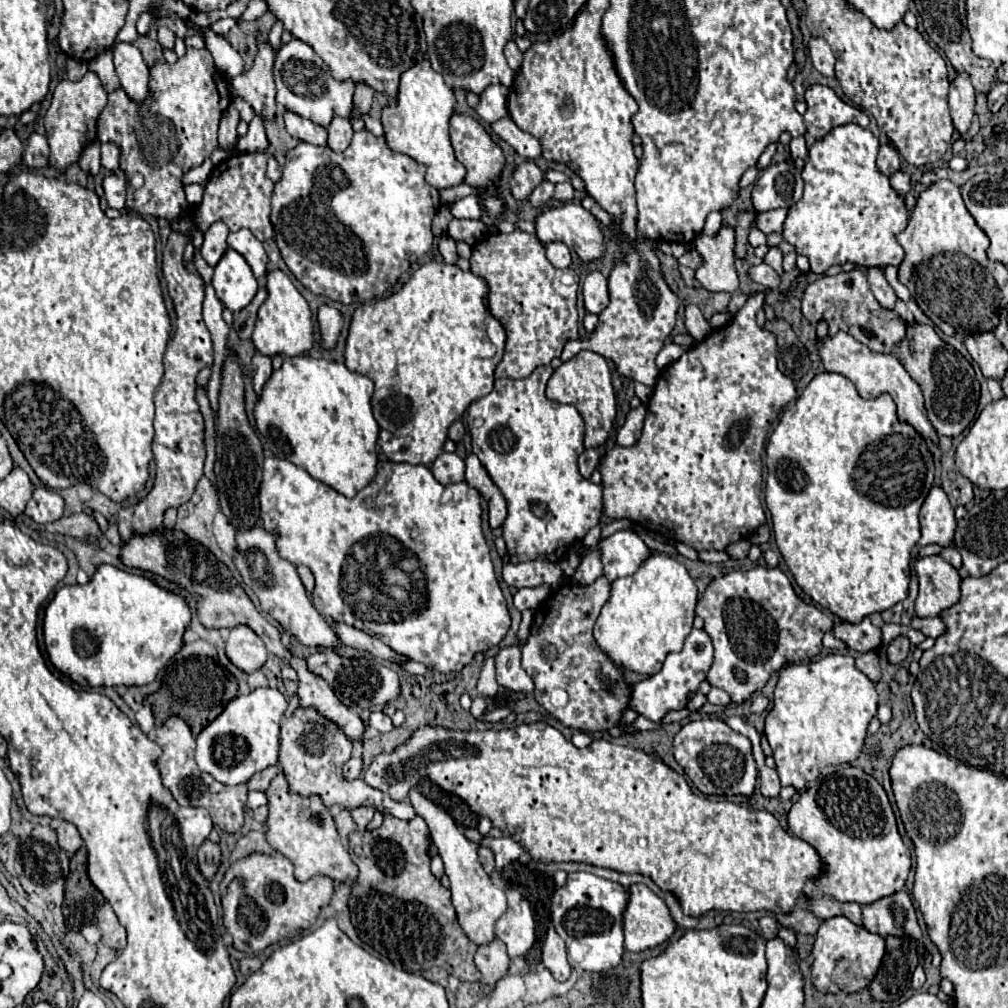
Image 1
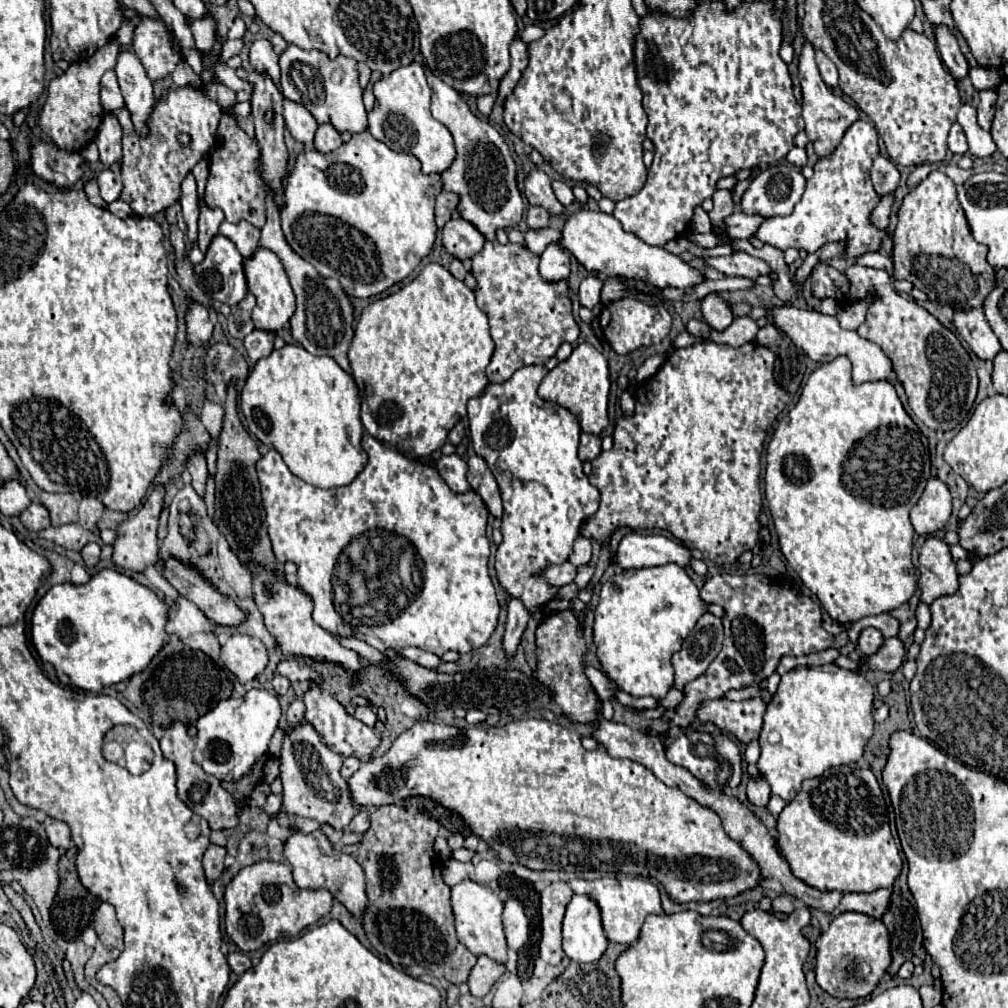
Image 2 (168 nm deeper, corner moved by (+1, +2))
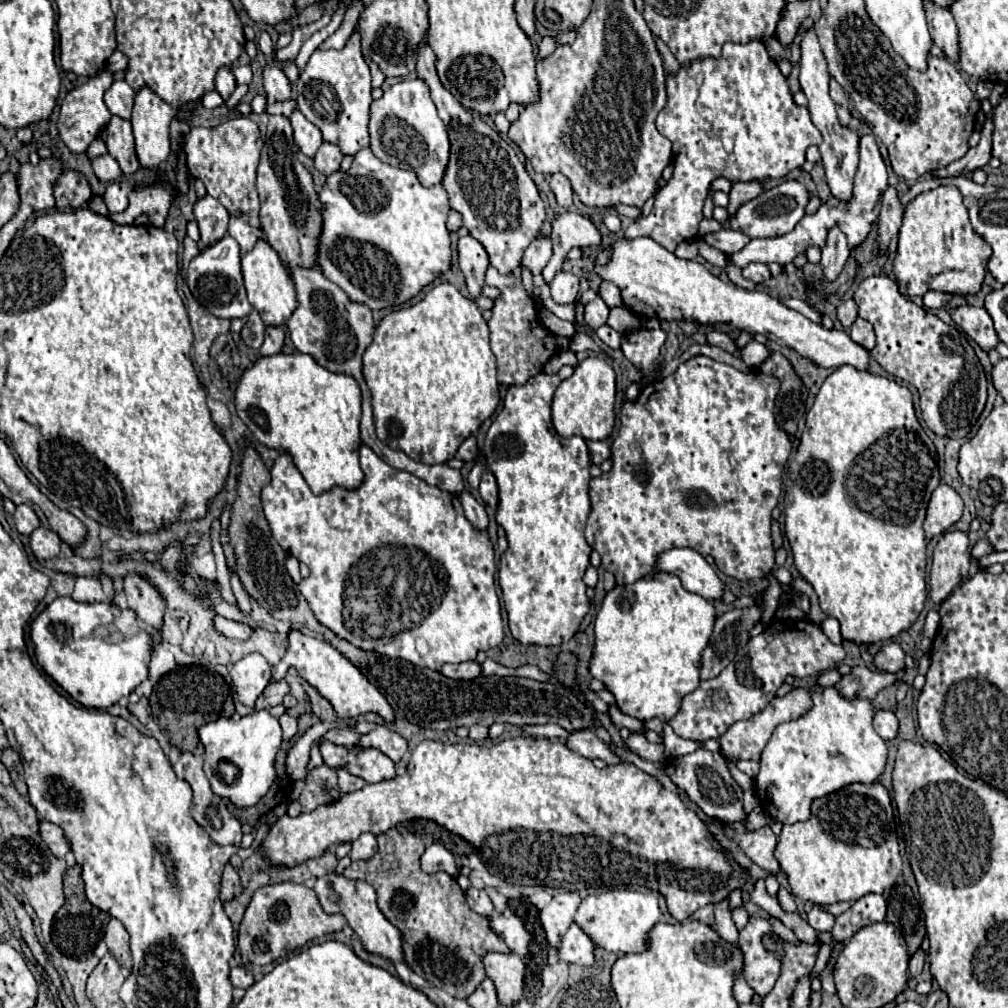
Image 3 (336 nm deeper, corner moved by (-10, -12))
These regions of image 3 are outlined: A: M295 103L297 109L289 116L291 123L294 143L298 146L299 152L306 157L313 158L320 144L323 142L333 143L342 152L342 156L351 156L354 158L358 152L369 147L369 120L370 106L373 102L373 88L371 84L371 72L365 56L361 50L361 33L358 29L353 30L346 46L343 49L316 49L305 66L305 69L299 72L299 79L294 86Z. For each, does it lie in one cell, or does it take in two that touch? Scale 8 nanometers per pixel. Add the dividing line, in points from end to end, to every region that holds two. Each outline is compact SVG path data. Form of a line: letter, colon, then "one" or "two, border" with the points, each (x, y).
A: two, border (297, 107), (321, 132), (323, 141)

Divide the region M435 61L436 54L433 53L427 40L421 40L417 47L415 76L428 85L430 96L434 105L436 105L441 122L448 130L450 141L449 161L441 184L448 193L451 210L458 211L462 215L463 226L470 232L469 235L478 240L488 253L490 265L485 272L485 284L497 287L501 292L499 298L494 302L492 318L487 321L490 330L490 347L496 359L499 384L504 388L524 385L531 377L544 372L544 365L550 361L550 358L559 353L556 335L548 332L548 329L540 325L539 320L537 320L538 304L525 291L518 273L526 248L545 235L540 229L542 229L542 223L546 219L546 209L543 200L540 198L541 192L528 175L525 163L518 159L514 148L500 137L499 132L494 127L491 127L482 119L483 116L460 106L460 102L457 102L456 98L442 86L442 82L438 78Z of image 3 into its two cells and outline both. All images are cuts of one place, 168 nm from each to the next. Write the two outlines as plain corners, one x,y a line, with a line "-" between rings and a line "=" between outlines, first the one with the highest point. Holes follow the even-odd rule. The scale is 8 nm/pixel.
421,40
417,47
415,76
428,85
441,122
448,130
450,155
441,184
448,193
451,210
462,215
463,226
484,247
490,265
502,275
518,273
526,248
545,235
540,230
546,219
541,192
514,148
482,119
483,116
461,107
442,86
435,61
436,54
427,40
=
489,265
485,272
485,284
497,287
501,292
494,302
492,318
487,321
490,347
496,359
497,379
504,388
524,385
531,377
544,372
544,365
559,353
557,337
537,320
538,304
525,291
519,273
502,275

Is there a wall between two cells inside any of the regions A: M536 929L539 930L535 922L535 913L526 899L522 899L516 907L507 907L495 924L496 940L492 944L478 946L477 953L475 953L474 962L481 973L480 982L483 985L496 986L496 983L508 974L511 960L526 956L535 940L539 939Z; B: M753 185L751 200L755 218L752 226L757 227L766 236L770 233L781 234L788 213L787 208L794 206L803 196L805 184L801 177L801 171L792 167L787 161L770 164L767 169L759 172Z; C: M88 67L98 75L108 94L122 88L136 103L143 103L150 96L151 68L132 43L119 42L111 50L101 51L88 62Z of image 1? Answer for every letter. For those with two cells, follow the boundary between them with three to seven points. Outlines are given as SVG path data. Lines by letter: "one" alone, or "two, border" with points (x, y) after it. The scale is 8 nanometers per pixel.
A: two, border (496, 938), (505, 945), (506, 952), (511, 959)
B: two, border (786, 208), (774, 208), (755, 213)
C: two, border (111, 50), (112, 63), (121, 87)

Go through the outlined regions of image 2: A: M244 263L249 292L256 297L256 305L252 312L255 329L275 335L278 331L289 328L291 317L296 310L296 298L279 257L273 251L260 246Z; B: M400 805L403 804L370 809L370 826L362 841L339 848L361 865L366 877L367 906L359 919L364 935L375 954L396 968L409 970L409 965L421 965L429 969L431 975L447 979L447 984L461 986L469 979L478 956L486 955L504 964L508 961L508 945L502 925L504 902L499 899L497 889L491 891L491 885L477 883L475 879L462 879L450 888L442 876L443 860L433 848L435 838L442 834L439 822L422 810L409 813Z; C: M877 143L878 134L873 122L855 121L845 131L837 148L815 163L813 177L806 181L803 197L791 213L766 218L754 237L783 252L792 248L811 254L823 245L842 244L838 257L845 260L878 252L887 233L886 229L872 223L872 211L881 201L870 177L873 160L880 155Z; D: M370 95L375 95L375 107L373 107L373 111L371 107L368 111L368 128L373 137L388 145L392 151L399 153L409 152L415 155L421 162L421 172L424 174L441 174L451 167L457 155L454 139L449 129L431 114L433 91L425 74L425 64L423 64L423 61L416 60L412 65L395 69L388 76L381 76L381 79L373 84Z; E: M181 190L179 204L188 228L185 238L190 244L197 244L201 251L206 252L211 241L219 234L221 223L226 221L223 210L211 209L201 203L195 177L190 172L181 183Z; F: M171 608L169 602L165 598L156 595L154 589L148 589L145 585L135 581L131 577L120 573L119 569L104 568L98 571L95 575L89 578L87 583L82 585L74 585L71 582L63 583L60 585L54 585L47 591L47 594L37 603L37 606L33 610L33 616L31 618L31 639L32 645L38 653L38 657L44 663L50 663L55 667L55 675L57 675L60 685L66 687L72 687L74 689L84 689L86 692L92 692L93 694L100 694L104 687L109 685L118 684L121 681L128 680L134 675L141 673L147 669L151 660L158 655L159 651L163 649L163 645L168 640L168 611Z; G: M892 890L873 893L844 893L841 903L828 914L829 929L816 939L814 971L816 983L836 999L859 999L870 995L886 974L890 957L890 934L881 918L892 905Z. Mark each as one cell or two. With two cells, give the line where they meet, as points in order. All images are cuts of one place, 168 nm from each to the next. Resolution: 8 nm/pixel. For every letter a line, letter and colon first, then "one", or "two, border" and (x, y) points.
A: one
B: two, border (450, 888), (449, 902), (455, 934), (477, 956)
C: one
D: one
E: two, border (201, 203), (197, 217), (196, 243)
F: one
G: two, border (830, 919), (840, 912), (852, 911), (862, 912), (865, 915), (880, 920)

